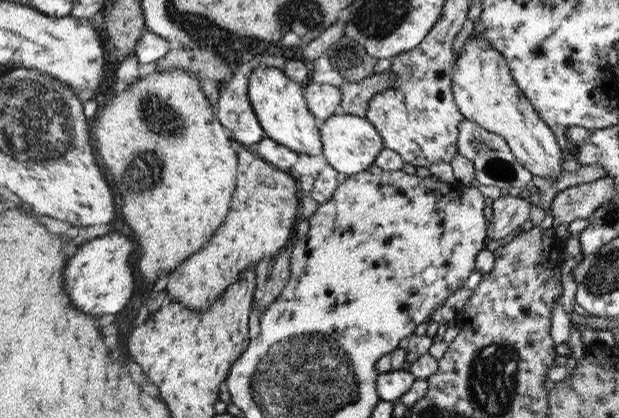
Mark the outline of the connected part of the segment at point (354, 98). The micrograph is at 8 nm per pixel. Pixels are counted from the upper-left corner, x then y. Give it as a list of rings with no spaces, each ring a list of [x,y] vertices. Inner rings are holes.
[[[388,72],[372,74],[359,82],[346,82],[339,85],[342,94],[339,112],[346,115],[365,116],[369,103],[378,92],[394,88]]]

